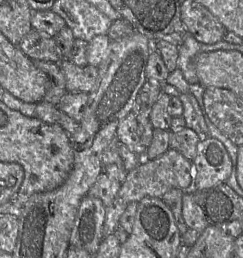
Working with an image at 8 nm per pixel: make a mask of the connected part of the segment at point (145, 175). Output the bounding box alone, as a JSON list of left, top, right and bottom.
[103,148,193,237]

